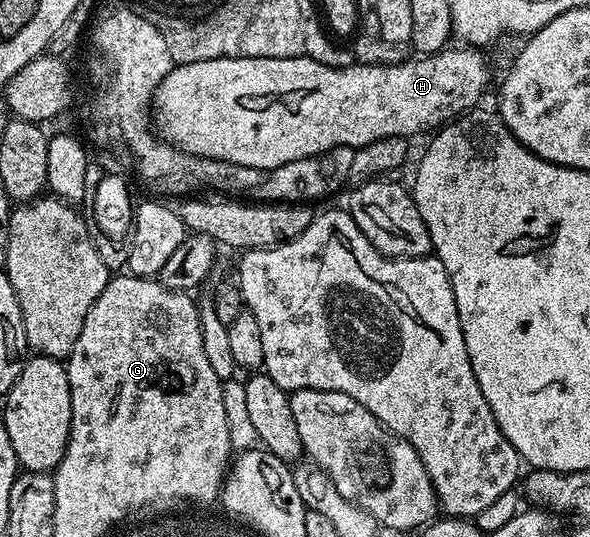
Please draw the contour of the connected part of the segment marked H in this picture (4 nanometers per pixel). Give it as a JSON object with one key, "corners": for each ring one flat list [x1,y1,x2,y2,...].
{"corners":[[449,46,442,52,391,65,353,62,341,68,331,68,305,54,290,58,231,56,177,64,170,68,156,88,154,124,159,135,181,152,257,170,271,170,295,160,309,160,311,156,320,156,333,148,357,150,391,136,412,138,415,132,439,129,479,105,476,103,488,84,488,60,480,53,483,51,475,47,456,47,460,48]]}

